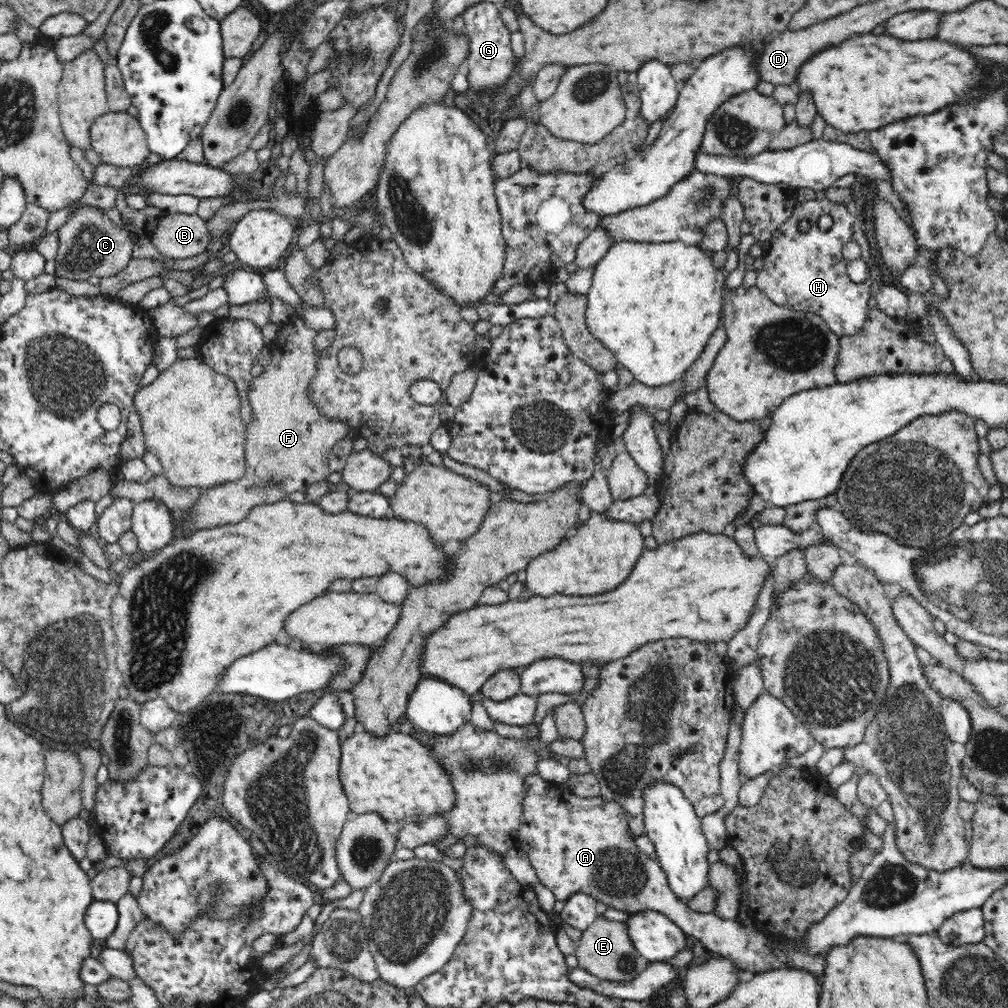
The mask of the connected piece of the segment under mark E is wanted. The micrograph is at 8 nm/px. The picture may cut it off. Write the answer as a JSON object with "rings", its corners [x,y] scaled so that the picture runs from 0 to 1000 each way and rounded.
{"rings":[[[594,910],[589,913],[582,923],[577,924],[577,930],[572,934],[570,946],[573,960],[597,972],[617,974],[626,973],[637,963],[642,962],[644,953],[630,942],[622,927],[621,917],[617,915],[603,915]]]}

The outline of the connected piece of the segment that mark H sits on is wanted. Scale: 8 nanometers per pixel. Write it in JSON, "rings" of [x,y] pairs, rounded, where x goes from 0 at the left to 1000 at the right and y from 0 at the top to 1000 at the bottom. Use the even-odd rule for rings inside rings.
{"rings":[[[808,197],[795,203],[791,202],[786,214],[780,220],[777,220],[772,225],[772,228],[767,230],[765,246],[757,254],[758,263],[756,267],[751,269],[751,286],[770,303],[779,304],[792,310],[804,310],[814,313],[820,319],[823,327],[833,335],[849,331],[860,318],[863,286],[866,285],[864,273],[869,265],[863,251],[863,244],[859,242],[849,217],[847,224],[838,226],[837,216],[839,214],[831,212],[831,208],[817,208],[819,202],[819,197]],[[815,213],[824,214],[826,219],[824,225],[816,229],[812,225],[812,217]],[[794,218],[805,218],[806,225],[800,232],[793,231],[792,227],[790,227],[790,222]],[[840,240],[849,240],[853,244],[854,255],[859,260],[861,268],[861,275],[856,281],[850,282],[846,280],[841,275],[841,271],[839,271],[839,264],[841,264],[842,260],[837,256],[835,246]]]}

